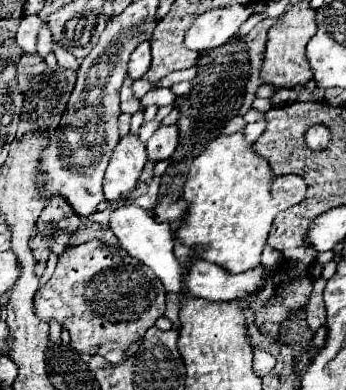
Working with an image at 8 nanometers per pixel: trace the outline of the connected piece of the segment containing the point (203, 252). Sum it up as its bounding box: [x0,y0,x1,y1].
[176,132,306,274]

